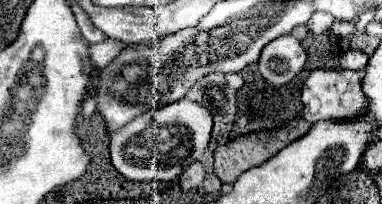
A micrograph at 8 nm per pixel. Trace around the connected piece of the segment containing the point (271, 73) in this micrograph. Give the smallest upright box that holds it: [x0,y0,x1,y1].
[259,36,307,86]

